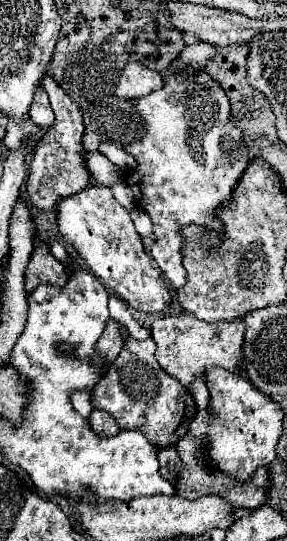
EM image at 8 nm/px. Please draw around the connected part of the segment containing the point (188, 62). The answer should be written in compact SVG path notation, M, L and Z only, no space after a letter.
M197 42L197 44L191 44L191 46L185 46L183 52L179 54L179 58L185 62L183 66L179 66L179 72L185 70L185 66L203 66L207 64L209 58L213 58L215 54L215 48L207 42Z

